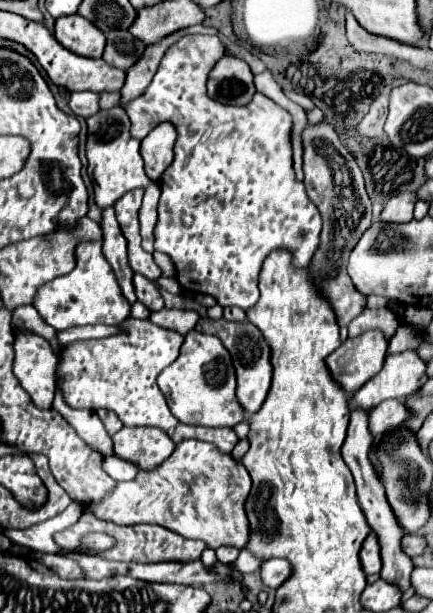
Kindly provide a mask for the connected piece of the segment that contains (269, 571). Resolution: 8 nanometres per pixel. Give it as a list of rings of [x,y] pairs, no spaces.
[[[271,558],[261,566],[261,578],[269,588],[279,588],[291,574],[291,564],[281,558]]]

